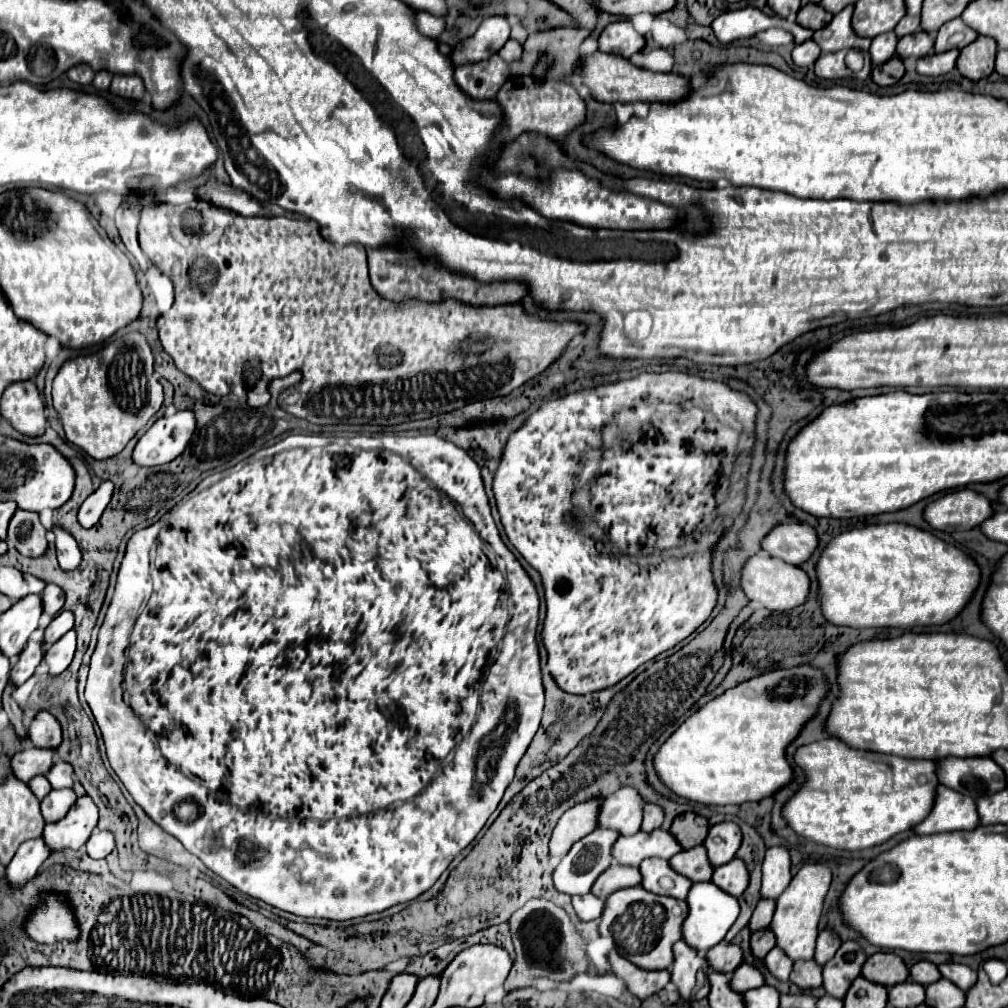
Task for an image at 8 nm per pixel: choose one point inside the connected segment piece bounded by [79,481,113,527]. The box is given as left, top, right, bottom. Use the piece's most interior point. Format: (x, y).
(91, 511)

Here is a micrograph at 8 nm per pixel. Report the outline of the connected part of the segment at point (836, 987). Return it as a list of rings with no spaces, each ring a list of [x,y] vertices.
[[[845,941],[837,955],[823,967],[823,987],[829,995],[843,999],[855,977],[861,975],[867,961],[865,949],[857,941]]]

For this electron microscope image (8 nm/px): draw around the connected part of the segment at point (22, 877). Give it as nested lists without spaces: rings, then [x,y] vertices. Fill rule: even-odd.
[[[41,837],[23,843],[7,869],[9,887],[21,889],[27,881],[31,881],[37,875],[37,869],[41,867],[41,863],[49,855],[51,855],[51,851],[47,849],[47,845],[43,843]]]

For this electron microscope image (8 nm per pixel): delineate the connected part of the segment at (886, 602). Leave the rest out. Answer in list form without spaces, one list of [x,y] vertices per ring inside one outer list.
[[[907,523],[845,531],[823,549],[817,563],[819,601],[827,621],[865,627],[939,627],[953,621],[981,583],[975,559],[929,531]]]

